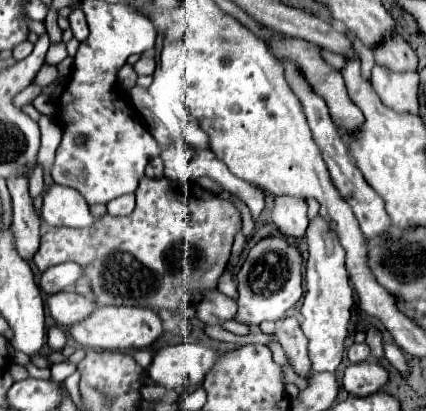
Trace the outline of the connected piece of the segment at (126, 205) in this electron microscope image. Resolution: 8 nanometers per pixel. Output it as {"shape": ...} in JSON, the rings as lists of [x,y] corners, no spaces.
{"shape":[[[126,194],[126,196],[114,198],[106,206],[108,206],[108,212],[112,216],[128,216],[134,210],[134,194]]]}

